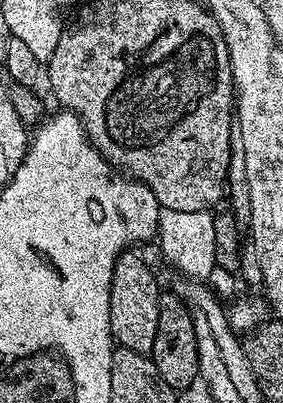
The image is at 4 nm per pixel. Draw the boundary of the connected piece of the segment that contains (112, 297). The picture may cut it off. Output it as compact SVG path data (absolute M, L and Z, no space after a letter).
M128 251L119 256L113 267L111 294L109 295L109 319L111 336L116 346L150 354L153 339L157 339L157 311L161 286L155 273L135 254Z

